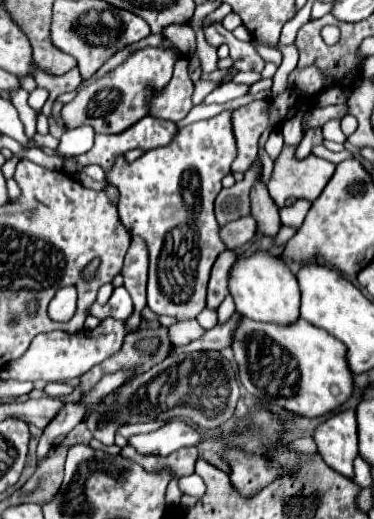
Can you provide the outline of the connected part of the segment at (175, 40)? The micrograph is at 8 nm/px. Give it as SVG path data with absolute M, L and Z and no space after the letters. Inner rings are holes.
M189 24L169 25L164 28L163 34L184 55L190 55L196 49L196 36Z

